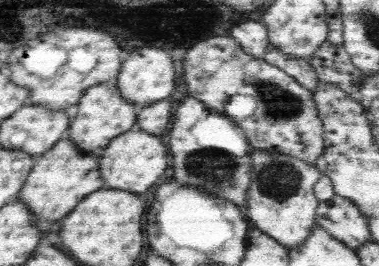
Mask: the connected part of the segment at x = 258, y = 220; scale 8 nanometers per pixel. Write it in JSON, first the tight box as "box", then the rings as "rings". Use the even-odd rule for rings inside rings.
{"box":[245,148,320,250],"rings":[[[252,148],[248,154],[251,164],[250,182],[245,197],[248,211],[245,217],[255,227],[287,250],[299,247],[314,226],[318,200],[312,192],[320,173],[314,165],[283,155],[278,151]]]}

